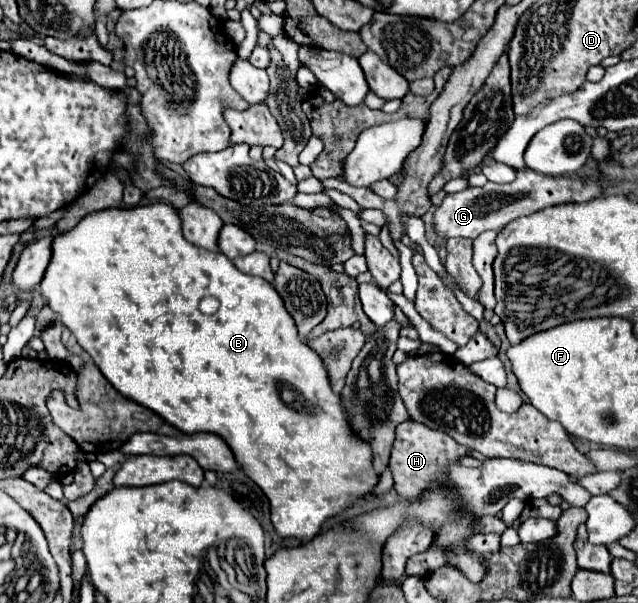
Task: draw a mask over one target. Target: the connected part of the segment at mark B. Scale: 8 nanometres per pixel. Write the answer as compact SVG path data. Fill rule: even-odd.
M149 203L137 209L103 209L103 211L95 211L83 217L77 227L53 239L53 259L47 267L47 273L39 289L47 305L55 311L57 319L77 337L77 343L91 355L91 359L101 369L101 373L109 379L109 383L123 397L129 397L131 401L137 401L139 405L145 405L147 409L153 409L157 415L169 421L169 425L173 425L175 429L183 433L201 433L201 431L207 433L209 431L209 433L219 435L229 445L229 449L235 455L235 461L245 471L245 475L253 479L261 487L261 491L267 495L269 505L271 505L271 523L275 531L279 533L279 537L283 539L293 537L301 545L311 541L329 517L347 509L351 501L357 501L373 493L375 485L379 483L379 473L371 465L369 443L357 437L357 433L349 425L349 411L343 407L341 395L331 389L331 381L329 381L329 375L327 375L327 369L321 357L307 343L299 339L295 321L287 313L273 285L261 277L249 277L241 273L223 253L207 251L207 249L201 249L185 241L181 233L181 219L177 217L177 211L169 207L167 203ZM207 295L213 295L221 301L219 311L213 315L203 315L199 311L199 301Z

